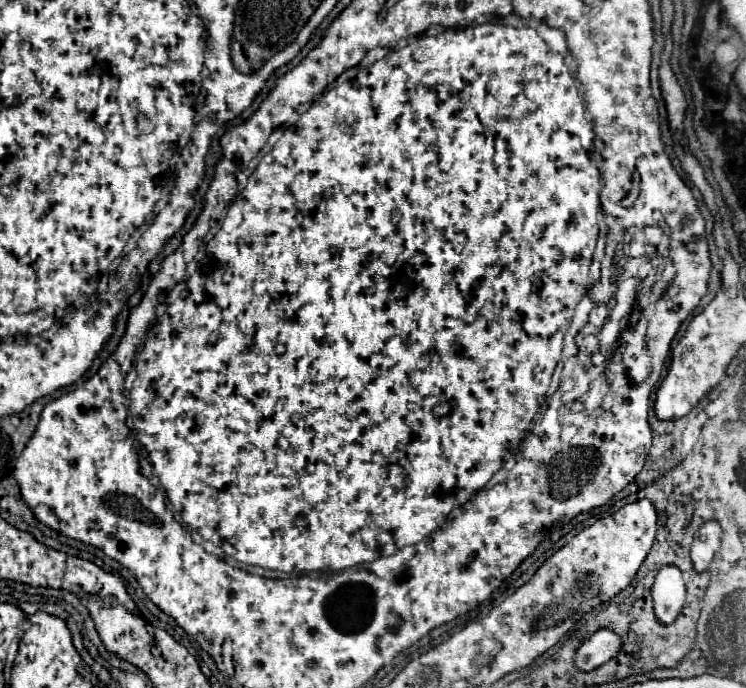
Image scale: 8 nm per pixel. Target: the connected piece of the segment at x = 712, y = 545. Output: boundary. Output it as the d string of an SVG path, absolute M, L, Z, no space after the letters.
M708 521L698 529L690 547L690 559L694 563L694 571L702 573L708 569L708 565L714 559L714 553L720 549L720 539L722 529L716 521Z

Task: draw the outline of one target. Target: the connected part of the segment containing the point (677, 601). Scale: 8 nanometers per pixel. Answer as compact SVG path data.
M666 565L658 571L652 585L654 613L660 623L674 623L684 605L684 581L682 573L674 565Z

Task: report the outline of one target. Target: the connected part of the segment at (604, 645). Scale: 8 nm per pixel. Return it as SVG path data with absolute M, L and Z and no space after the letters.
M598 629L590 639L586 639L574 657L578 671L592 671L612 659L622 647L622 641L616 633L608 629Z

